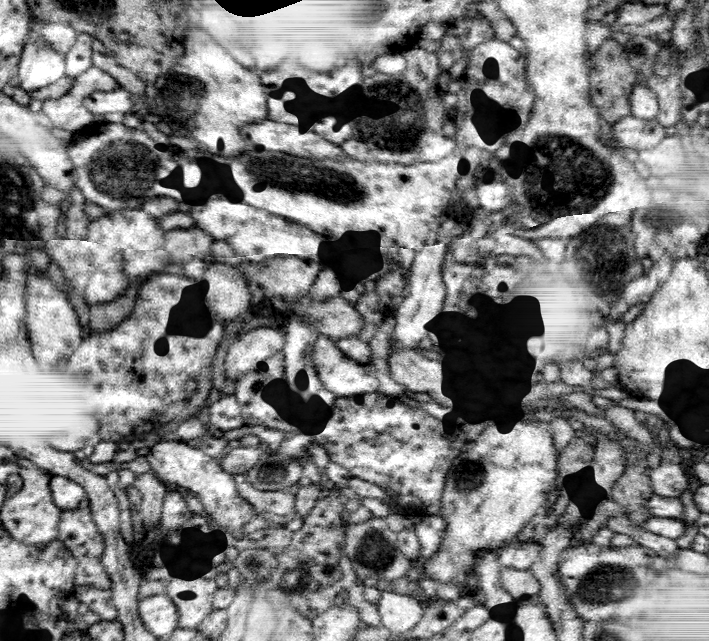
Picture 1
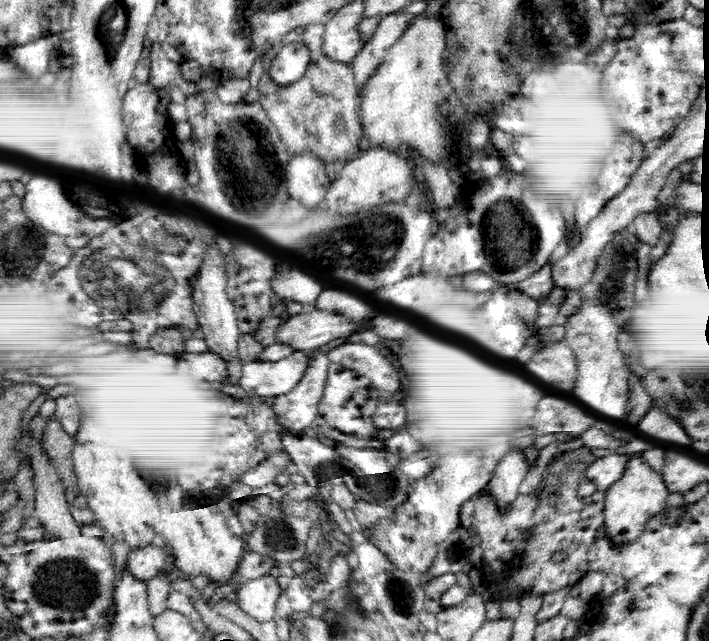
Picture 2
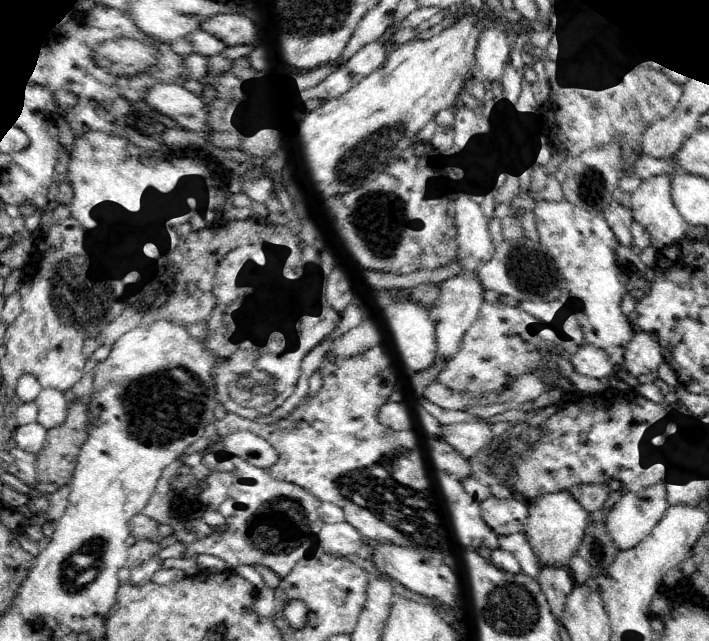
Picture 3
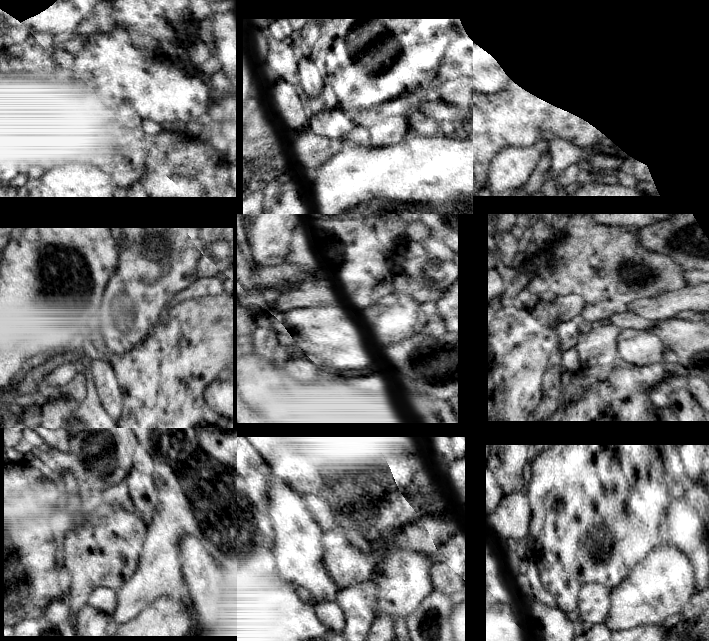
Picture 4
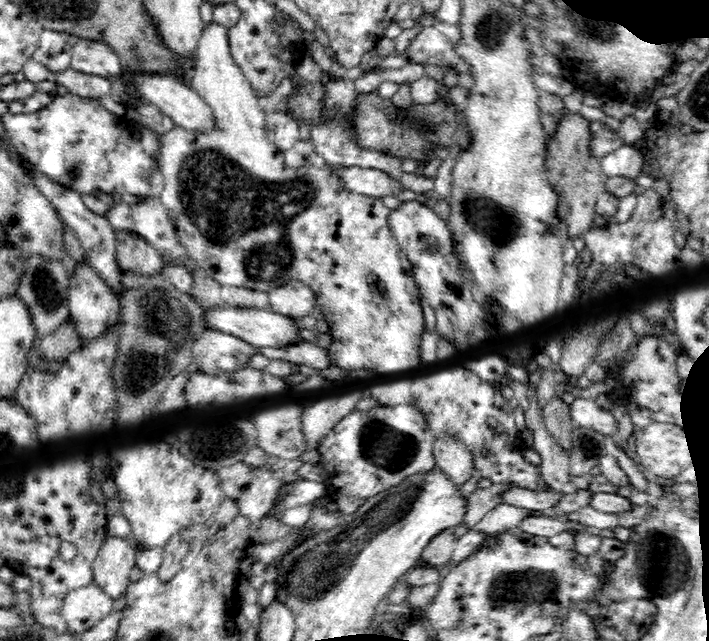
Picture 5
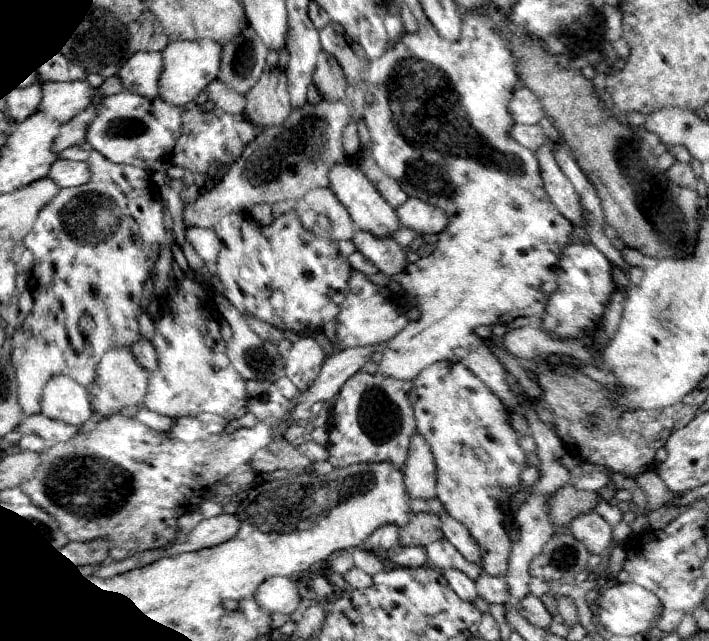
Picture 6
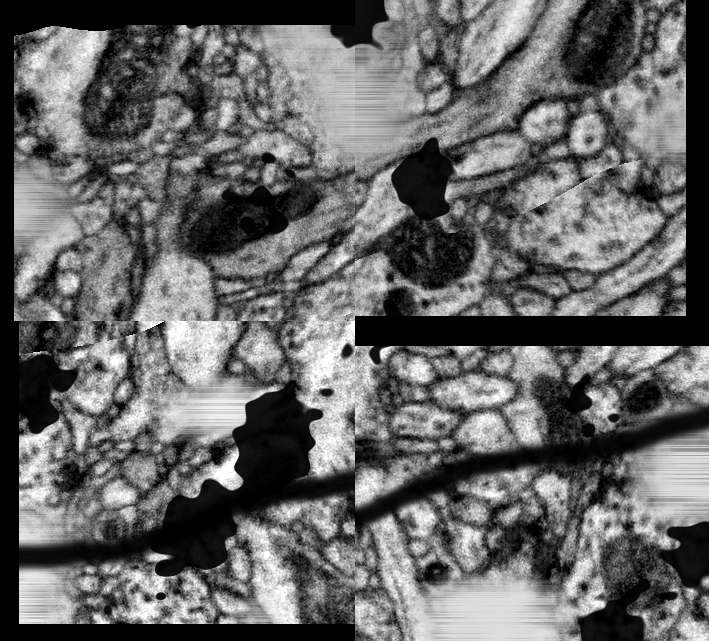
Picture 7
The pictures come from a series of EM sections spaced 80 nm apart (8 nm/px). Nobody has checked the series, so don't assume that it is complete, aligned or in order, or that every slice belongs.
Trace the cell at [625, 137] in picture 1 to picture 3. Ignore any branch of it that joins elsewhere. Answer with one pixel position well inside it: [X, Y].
[53, 406]

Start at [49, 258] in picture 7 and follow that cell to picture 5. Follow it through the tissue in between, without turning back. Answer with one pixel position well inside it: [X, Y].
[625, 161]

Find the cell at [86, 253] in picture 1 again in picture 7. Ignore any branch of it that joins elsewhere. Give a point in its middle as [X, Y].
[600, 407]

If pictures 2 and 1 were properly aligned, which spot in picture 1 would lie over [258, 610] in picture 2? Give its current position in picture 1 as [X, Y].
[394, 627]

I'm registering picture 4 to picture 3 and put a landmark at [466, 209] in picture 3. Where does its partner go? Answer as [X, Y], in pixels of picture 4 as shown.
[404, 293]

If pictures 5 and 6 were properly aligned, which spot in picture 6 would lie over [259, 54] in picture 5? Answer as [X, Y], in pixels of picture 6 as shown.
[546, 30]

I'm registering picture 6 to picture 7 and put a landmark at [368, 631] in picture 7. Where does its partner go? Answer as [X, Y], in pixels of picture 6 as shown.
[279, 465]

